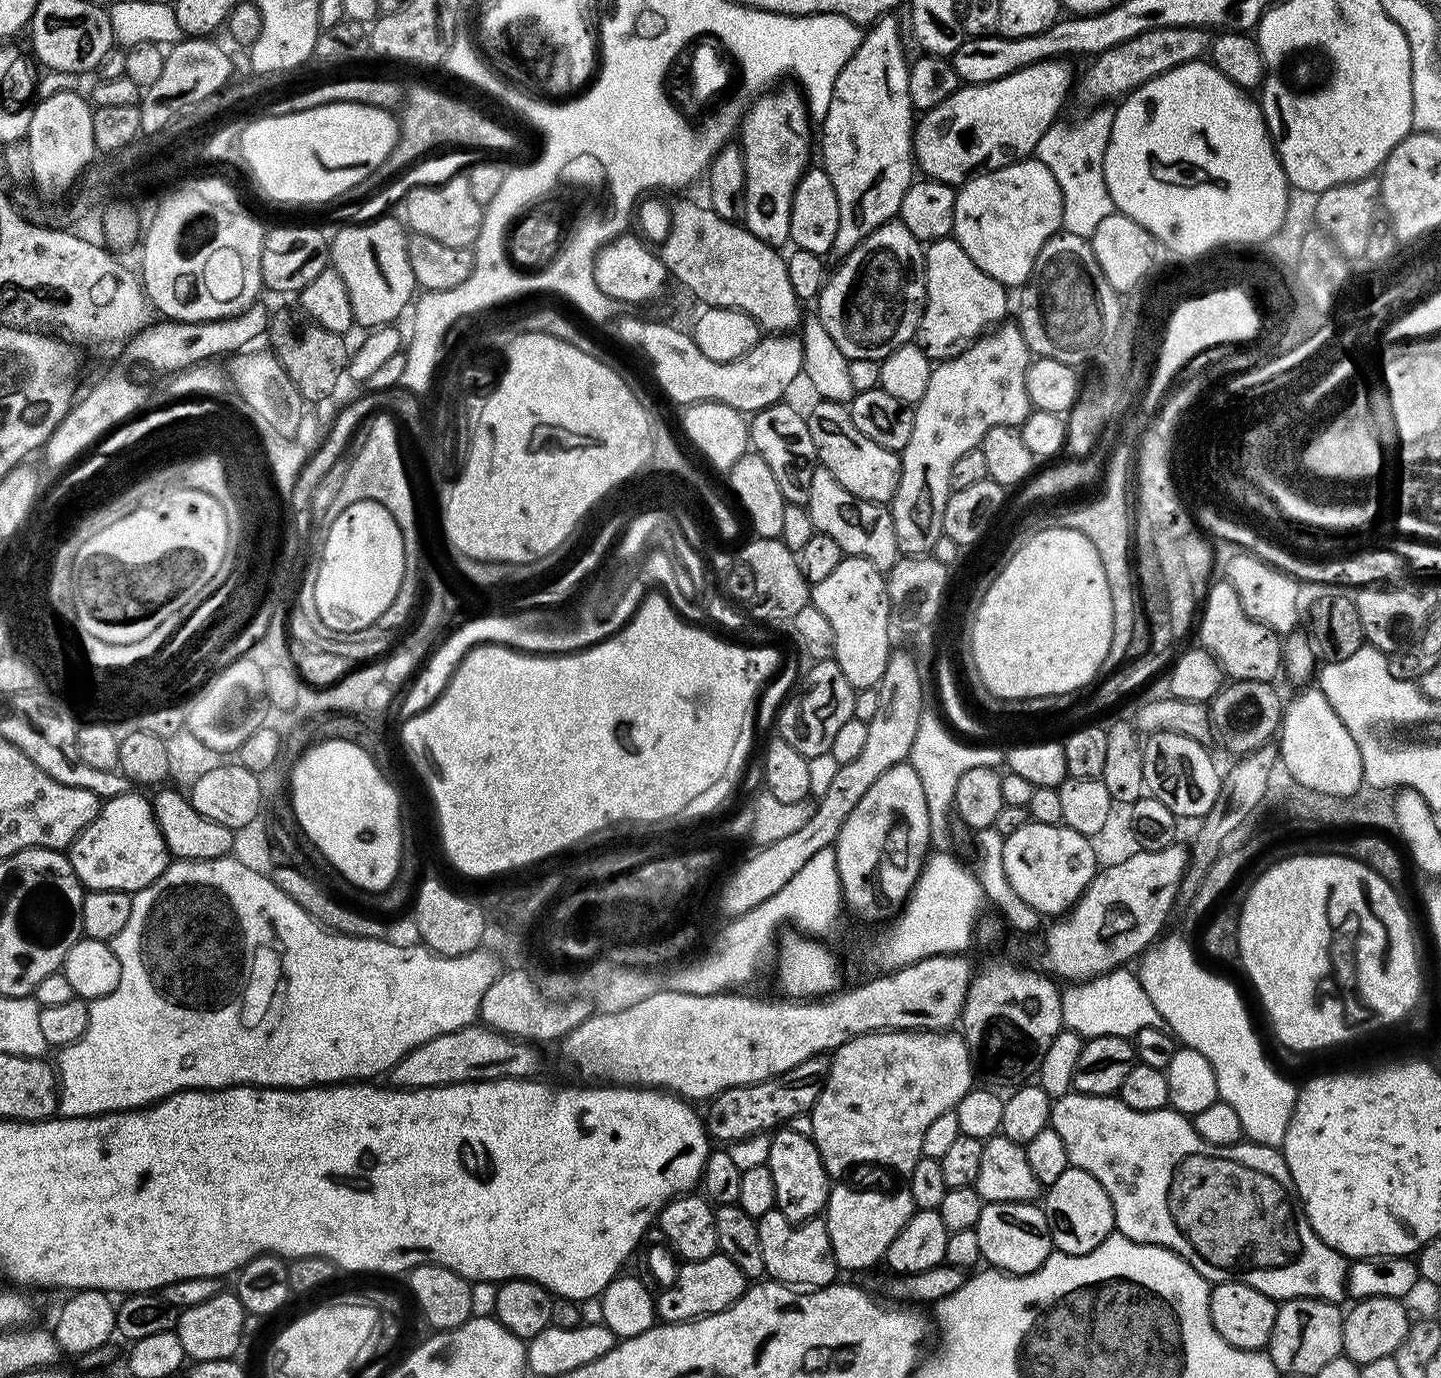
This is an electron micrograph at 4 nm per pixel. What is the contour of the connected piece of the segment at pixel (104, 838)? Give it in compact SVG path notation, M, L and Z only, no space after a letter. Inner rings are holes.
M129 790L117 796L107 797L101 803L100 813L94 818L94 822L90 822L90 826L86 826L86 830L82 830L82 834L78 834L71 848L67 849L68 861L74 866L74 874L85 889L122 890L134 894L150 886L154 878L158 878L168 869L170 853L163 840L162 830L159 829L159 824L155 820L151 799L147 795L139 796L135 791Z

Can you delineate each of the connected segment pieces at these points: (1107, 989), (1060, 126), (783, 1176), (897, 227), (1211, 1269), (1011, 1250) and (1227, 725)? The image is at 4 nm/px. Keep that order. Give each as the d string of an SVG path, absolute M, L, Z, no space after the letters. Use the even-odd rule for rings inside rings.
M1121 966L1091 980L1065 987L1060 997L1065 1027L1084 1039L1104 1036L1132 1038L1143 1029L1158 1029L1169 1033L1169 1023L1162 1018L1154 1002L1150 1001L1150 996L1141 986L1139 975L1128 970L1130 969Z
M1096 106L1085 111L1081 120L1072 120L1069 124L1057 122L1042 134L1034 153L1054 174L1058 190L1062 190L1063 231L1090 238L1098 230L1098 222L1114 211L1114 205L1106 186L1106 146L1110 142L1110 130L1114 126L1115 111L1108 106Z
M789 1126L773 1131L766 1167L770 1178L774 1178L774 1190L770 1196L776 1199L775 1211L782 1213L790 1223L805 1224L807 1220L817 1219L827 1209L830 1177L811 1136L800 1134Z
M899 222L884 224L870 238L866 238L850 254L839 261L840 269L836 276L840 280L856 280L856 285L849 292L836 292L831 296L828 290L820 293L818 313L830 337L837 343L838 350L847 360L870 358L884 360L898 346L909 343L920 327L920 319L924 313L926 285L924 282L924 250L925 245L906 226Z
M1075 1090L1066 1096L1055 1097L1050 1127L1056 1131L1058 1138L1062 1138L1062 1143L1066 1146L1069 1165L1092 1174L1101 1183L1103 1190L1106 1190L1110 1202L1113 1203L1114 1218L1116 1219L1115 1231L1119 1235L1130 1238L1139 1244L1153 1244L1159 1248L1170 1249L1174 1254L1181 1256L1190 1266L1194 1266L1194 1270L1198 1270L1198 1274L1202 1274L1209 1282L1254 1286L1254 1290L1262 1290L1262 1294L1266 1294L1277 1302L1311 1296L1339 1305L1340 1299L1345 1299L1348 1291L1349 1261L1338 1250L1334 1250L1329 1244L1322 1242L1310 1226L1310 1222L1305 1218L1300 1197L1296 1195L1292 1175L1284 1161L1284 1153L1279 1147L1251 1142L1214 1146L1200 1137L1195 1123L1189 1117L1183 1116L1182 1113L1171 1107L1159 1108L1153 1112L1139 1112L1123 1104L1116 1096L1084 1096Z
M985 1203L984 1209L982 1210L982 1214L978 1218L978 1222L976 1223L976 1227L974 1231L977 1234L978 1246L980 1247L981 1257L983 1257L985 1261L987 1261L988 1259L987 1263L991 1265L991 1267L1001 1272L1007 1272L1013 1276L1025 1276L1026 1274L1030 1274L1034 1270L1038 1270L1046 1262L1046 1258L1048 1256L1051 1256L1054 1251L1054 1247L1053 1247L1052 1240L1051 1240L1051 1232L1048 1229L1047 1218L1044 1216L1043 1207L1037 1206L1035 1203L1030 1203L1030 1204L989 1204L989 1203Z
M1233 681L1225 685L1209 703L1209 720L1213 735L1234 756L1245 756L1269 743L1279 731L1283 719L1284 702L1271 681Z

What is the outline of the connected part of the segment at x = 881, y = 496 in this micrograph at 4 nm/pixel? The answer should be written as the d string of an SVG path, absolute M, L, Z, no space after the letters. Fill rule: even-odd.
M817 399L812 409L807 409L806 419L810 426L810 438L814 438L814 450L819 467L830 470L850 494L866 502L891 505L899 486L901 453L886 450L878 442L870 442L850 418L843 403Z

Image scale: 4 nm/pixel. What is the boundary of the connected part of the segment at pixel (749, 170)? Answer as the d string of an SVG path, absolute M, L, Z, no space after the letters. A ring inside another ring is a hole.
M799 87L764 92L745 113L738 129L738 144L746 162L746 190L742 224L754 238L773 246L788 244L790 214L796 187L809 171L808 159L814 156L813 117L807 99Z

